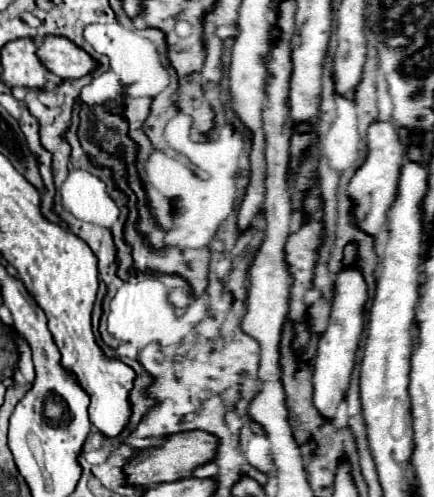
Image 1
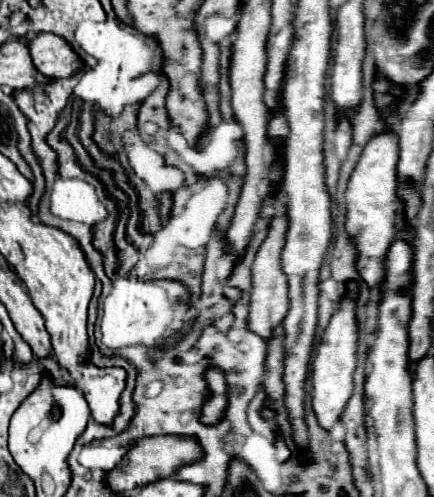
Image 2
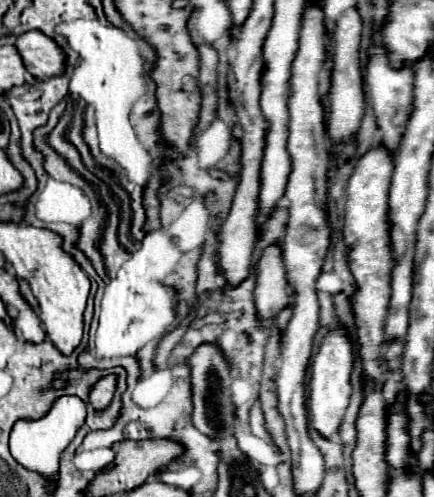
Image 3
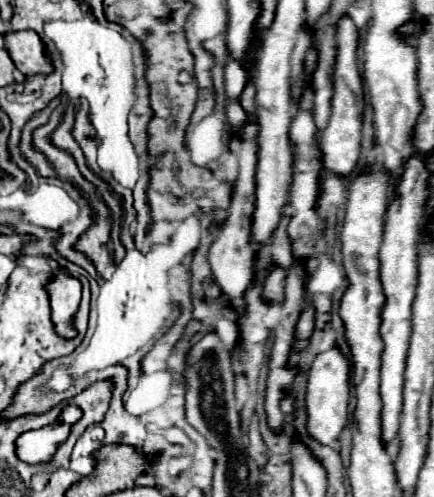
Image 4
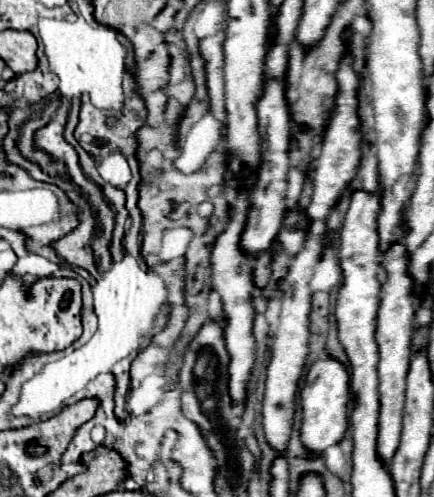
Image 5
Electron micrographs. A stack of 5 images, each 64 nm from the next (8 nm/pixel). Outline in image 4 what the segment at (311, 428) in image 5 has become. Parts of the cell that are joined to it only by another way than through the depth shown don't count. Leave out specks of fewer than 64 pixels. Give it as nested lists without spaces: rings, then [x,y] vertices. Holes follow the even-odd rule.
[[[332,346],[330,350],[314,358],[310,374],[308,374],[306,428],[312,438],[316,438],[322,444],[332,444],[340,436],[342,428],[348,422],[348,396],[350,396],[350,360],[344,356],[340,346]]]

